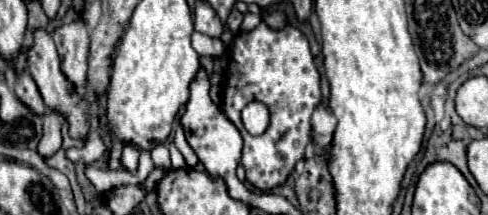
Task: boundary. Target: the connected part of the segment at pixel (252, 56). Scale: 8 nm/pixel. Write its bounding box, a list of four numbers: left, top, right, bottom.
[223,23,321,193]

